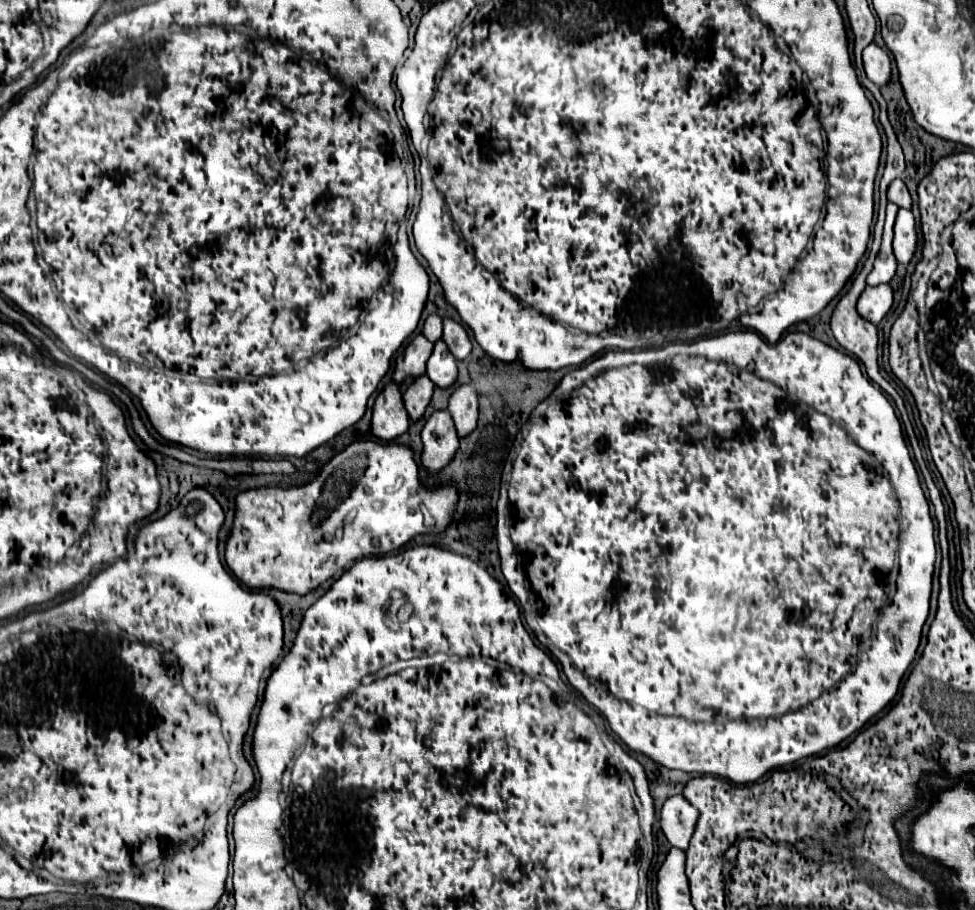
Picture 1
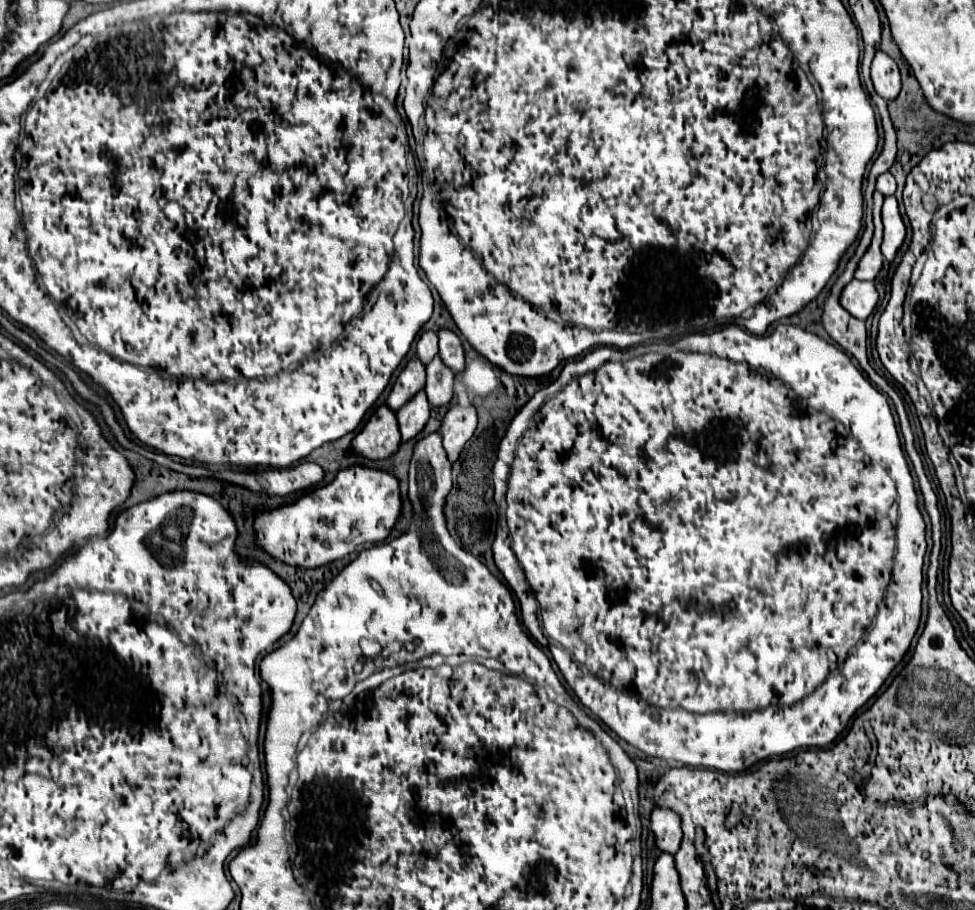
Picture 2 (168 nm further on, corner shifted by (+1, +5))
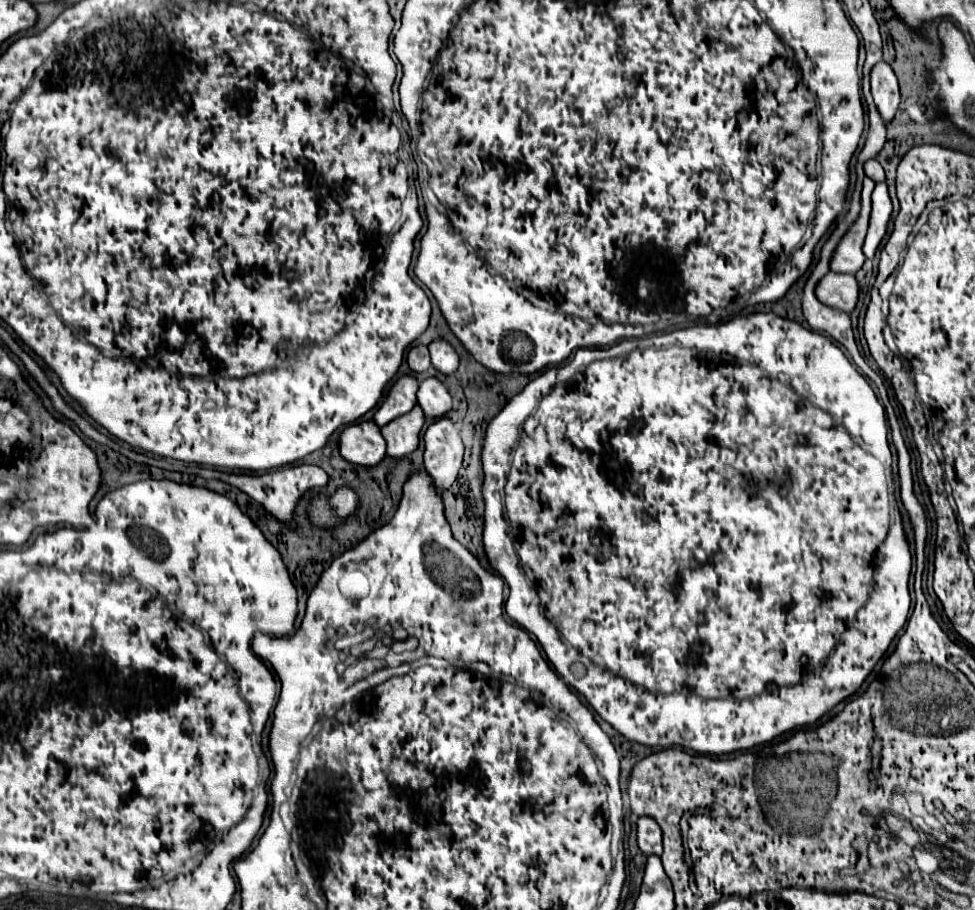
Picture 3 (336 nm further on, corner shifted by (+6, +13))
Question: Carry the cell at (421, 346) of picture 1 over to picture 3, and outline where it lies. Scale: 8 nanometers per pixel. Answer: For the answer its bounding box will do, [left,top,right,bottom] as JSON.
[373,375,417,427]

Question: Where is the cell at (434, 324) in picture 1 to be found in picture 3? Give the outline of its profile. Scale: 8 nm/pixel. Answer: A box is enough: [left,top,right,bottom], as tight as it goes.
[407,345,431,373]

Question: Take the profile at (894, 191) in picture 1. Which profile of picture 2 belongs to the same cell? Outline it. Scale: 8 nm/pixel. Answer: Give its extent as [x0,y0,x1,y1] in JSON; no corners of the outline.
[876,171,896,197]

